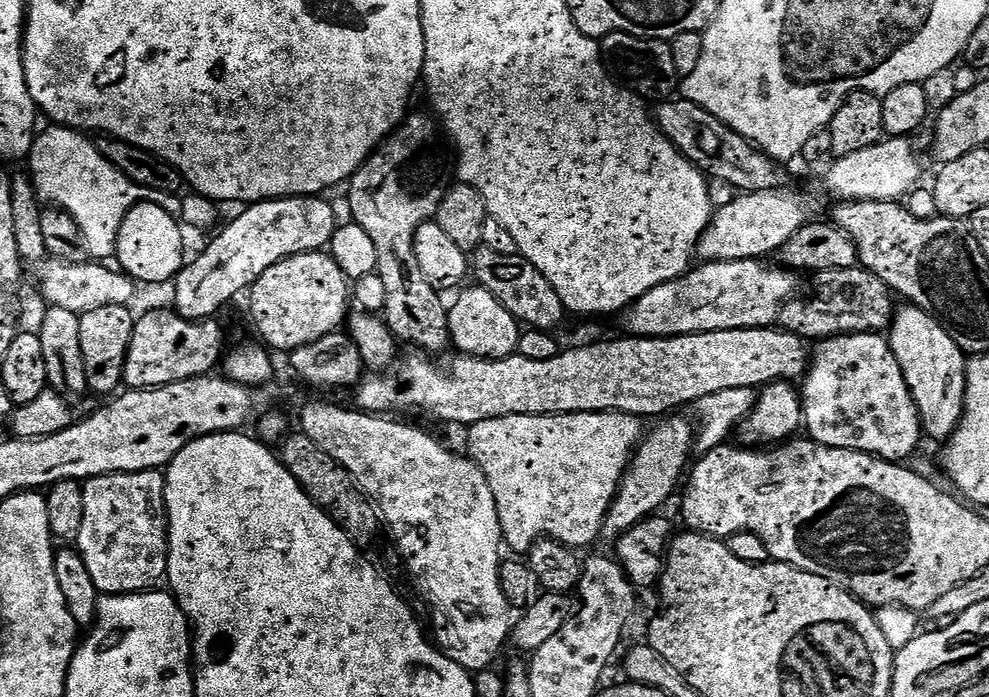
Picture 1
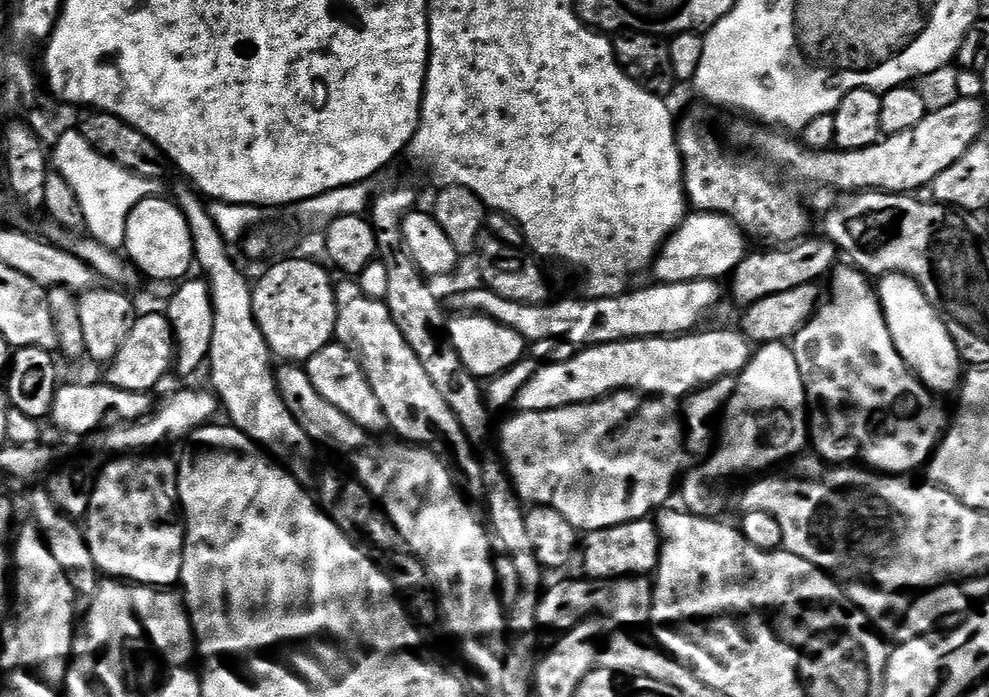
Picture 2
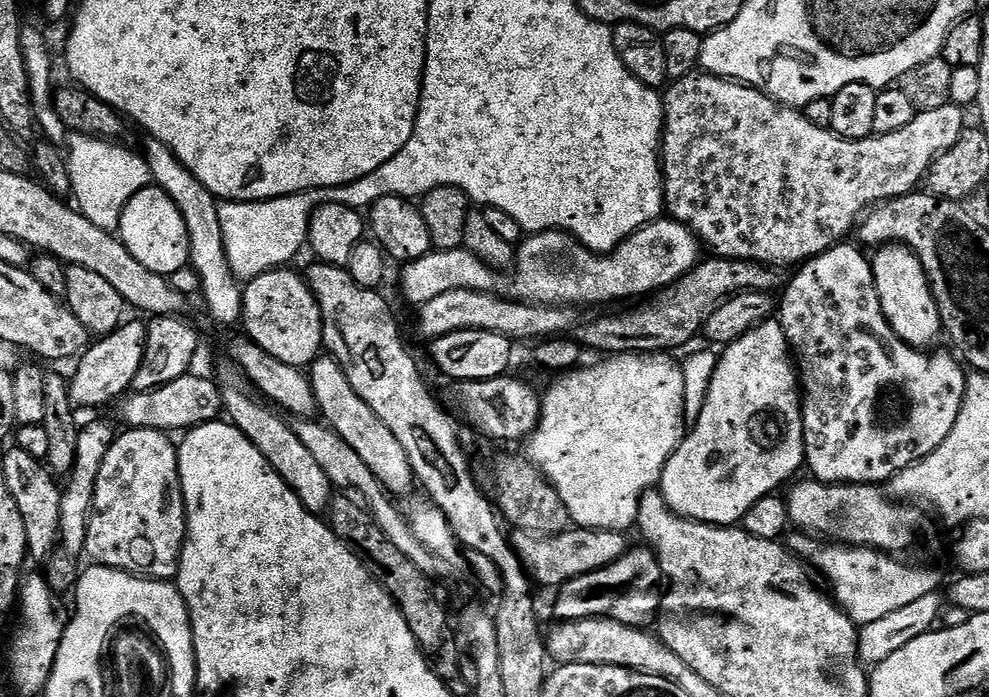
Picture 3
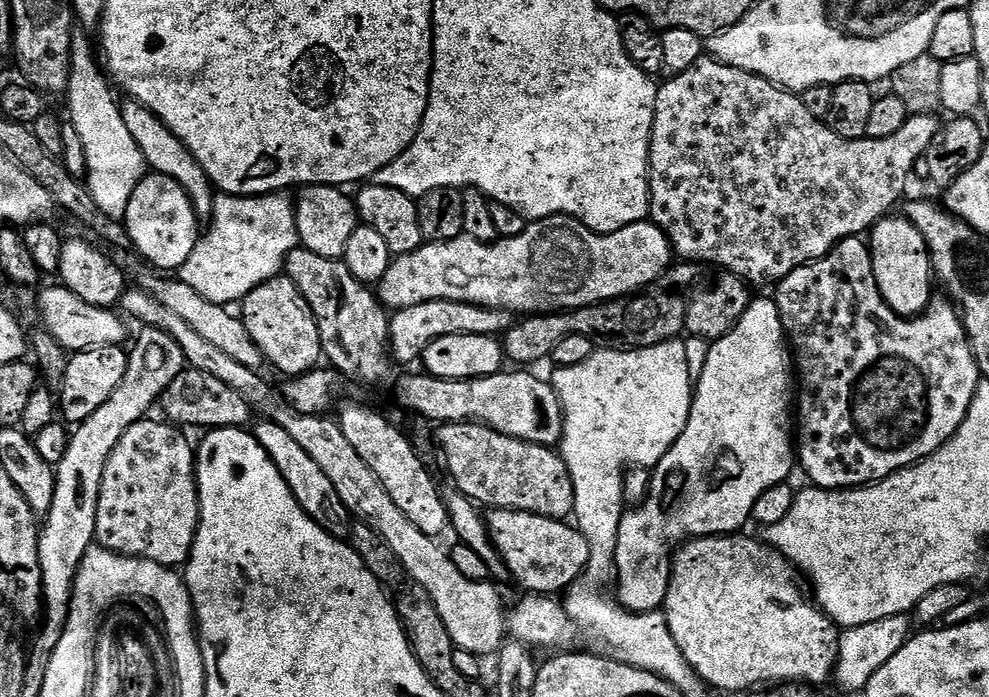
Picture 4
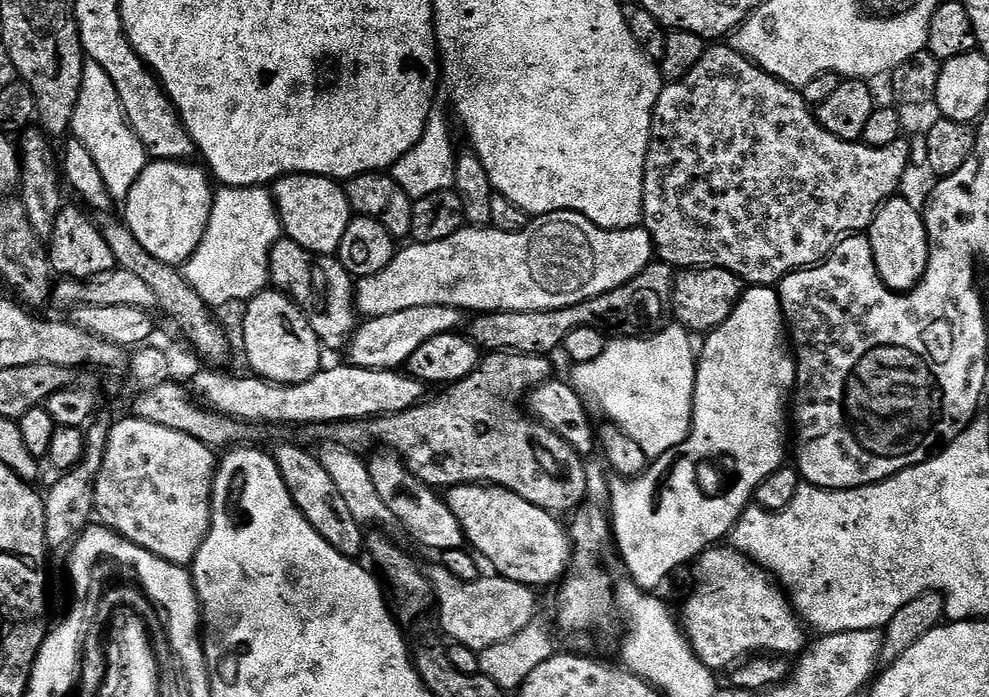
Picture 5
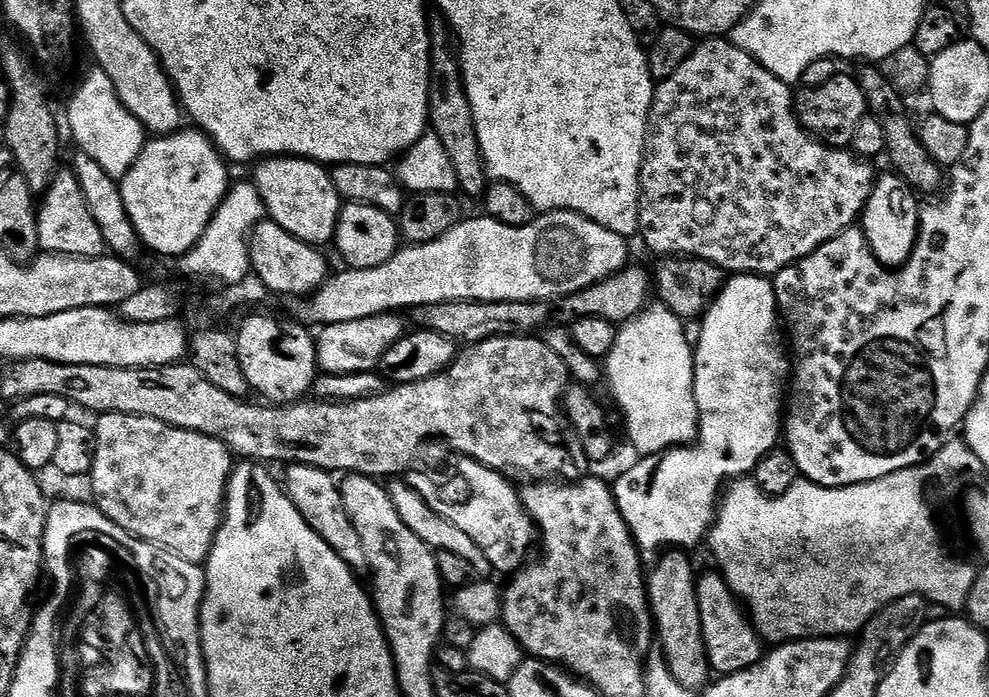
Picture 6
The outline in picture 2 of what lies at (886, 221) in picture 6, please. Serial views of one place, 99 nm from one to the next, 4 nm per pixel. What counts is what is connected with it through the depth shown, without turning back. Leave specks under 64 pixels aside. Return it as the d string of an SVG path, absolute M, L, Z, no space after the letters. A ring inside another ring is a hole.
M888 272L879 277L878 295L890 338L908 369L929 392L955 393L962 380L960 352L954 346L954 338L950 338L950 330L946 330L944 319L936 313L936 307L926 298L918 282L901 272Z

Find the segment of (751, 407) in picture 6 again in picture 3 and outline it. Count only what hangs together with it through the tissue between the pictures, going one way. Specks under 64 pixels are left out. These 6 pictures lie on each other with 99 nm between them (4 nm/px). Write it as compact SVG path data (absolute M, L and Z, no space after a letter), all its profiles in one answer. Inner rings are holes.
M769 318L763 320L756 328L750 329L746 334L742 334L742 338L738 338L733 344L727 345L727 347L719 353L716 369L713 372L713 377L710 378L709 392L706 394L705 405L702 406L702 412L698 415L696 422L691 425L687 435L681 439L672 457L666 462L666 466L660 475L658 491L666 498L668 509L672 512L677 512L679 516L685 516L688 520L696 520L699 524L736 526L743 521L746 510L750 510L750 506L754 506L754 502L758 502L758 498L771 496L777 490L780 490L780 487L782 487L784 483L787 485L789 481L793 479L791 476L794 475L799 468L803 469L805 464L804 414L802 411L802 396L798 391L798 372L794 367L793 357L790 355L788 339L784 333L783 326L780 325L779 319ZM648 546L639 547L625 552L622 558L618 558L610 566L566 582L555 593L555 619L571 622L602 616L605 620L617 620L631 628L644 628L651 620L653 623L660 611L662 581L665 575L656 560L655 551Z

